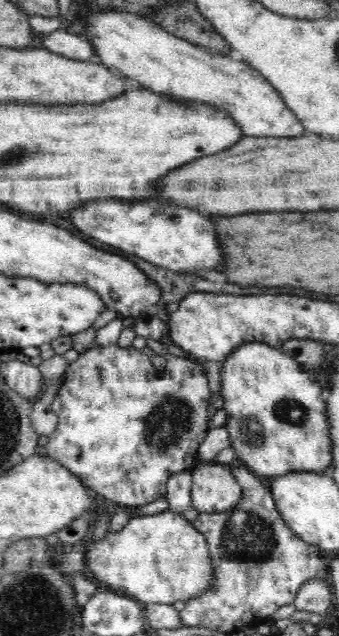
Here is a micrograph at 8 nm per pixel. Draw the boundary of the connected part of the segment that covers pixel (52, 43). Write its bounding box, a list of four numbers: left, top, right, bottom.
[35,27,96,61]

